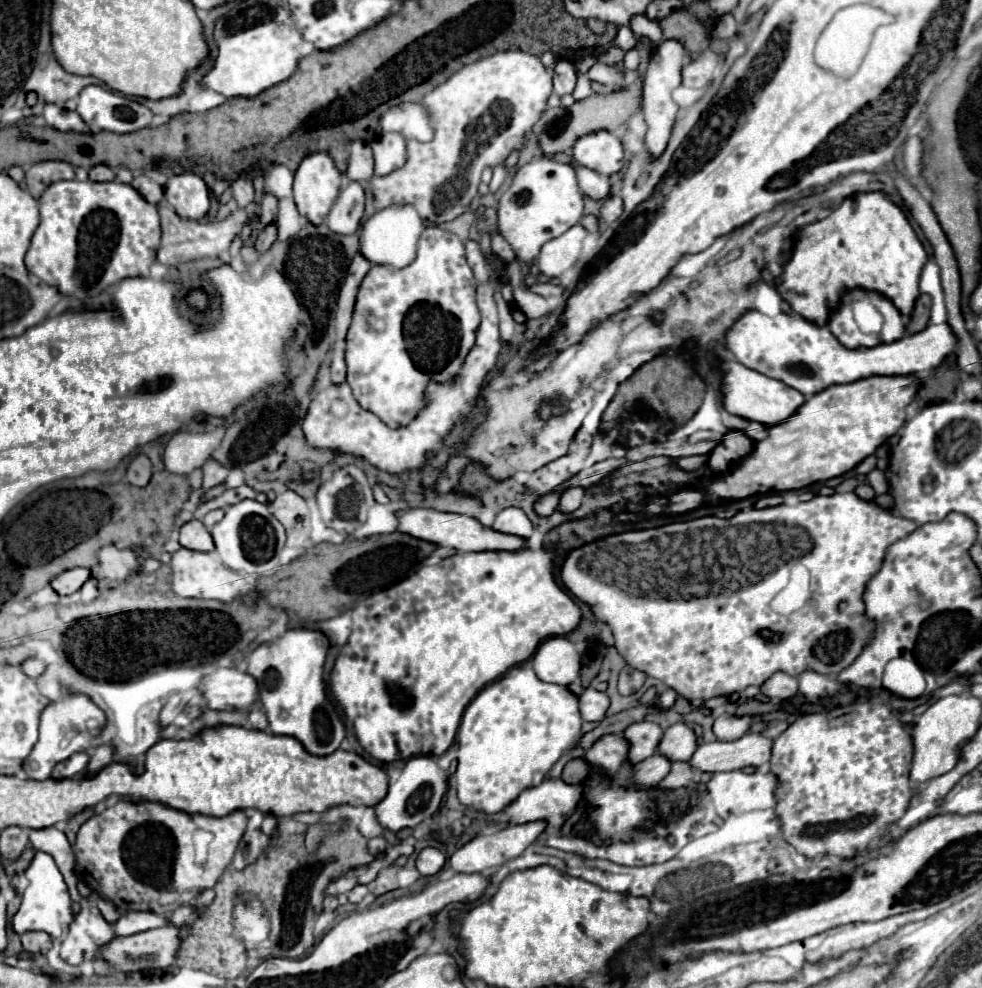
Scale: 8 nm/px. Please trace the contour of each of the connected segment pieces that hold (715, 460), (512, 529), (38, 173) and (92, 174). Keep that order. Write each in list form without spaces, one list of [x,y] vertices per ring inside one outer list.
[[[729,432],[723,442],[709,454],[709,468],[715,474],[725,474],[733,464],[737,464],[741,458],[749,456],[753,450],[753,442],[745,438],[741,432]]]
[[[515,506],[501,510],[491,528],[499,530],[499,532],[521,536],[521,538],[529,538],[531,532],[533,532],[533,524],[527,518],[527,514],[521,508],[515,508]]]
[[[39,162],[25,172],[27,188],[35,200],[39,200],[39,196],[49,184],[59,180],[73,180],[73,178],[75,178],[73,166],[67,162]]]
[[[99,164],[99,166],[95,166],[95,168],[89,170],[89,180],[93,180],[93,182],[111,182],[113,178],[115,178],[113,170],[109,170],[103,164]]]

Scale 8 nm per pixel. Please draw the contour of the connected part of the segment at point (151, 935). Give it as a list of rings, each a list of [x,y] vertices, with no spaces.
[[[165,926],[165,928],[137,932],[137,934],[131,934],[131,936],[117,936],[117,938],[113,938],[109,944],[105,944],[99,950],[99,958],[105,960],[109,966],[119,968],[121,972],[165,970],[165,968],[169,968],[175,962],[179,946],[181,946],[179,930],[173,928],[173,926]]]

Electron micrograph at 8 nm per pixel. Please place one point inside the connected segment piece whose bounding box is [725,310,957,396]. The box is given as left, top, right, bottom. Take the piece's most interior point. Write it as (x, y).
(786, 347)

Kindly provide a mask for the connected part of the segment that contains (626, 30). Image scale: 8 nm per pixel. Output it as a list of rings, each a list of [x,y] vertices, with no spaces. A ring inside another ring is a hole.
[[[619,26],[617,38],[613,40],[613,44],[619,46],[619,48],[623,48],[623,50],[631,50],[631,48],[635,48],[639,42],[637,42],[637,38],[635,38],[635,34],[631,32],[629,26]]]

